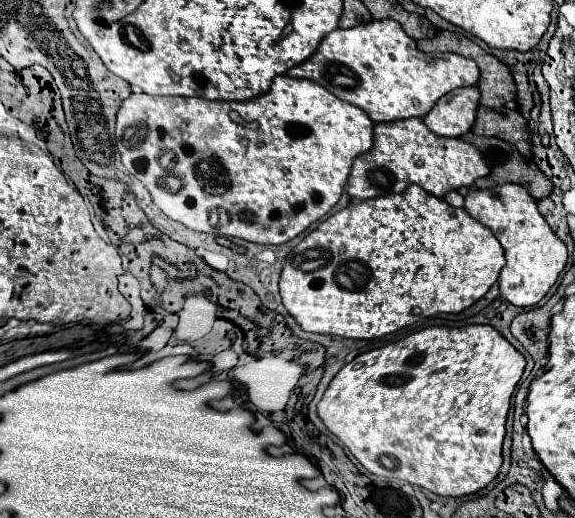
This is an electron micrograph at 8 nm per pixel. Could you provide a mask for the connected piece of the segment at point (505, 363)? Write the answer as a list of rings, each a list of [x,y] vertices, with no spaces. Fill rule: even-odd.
[[[471,324],[463,328],[445,328],[445,326],[429,326],[423,328],[415,334],[409,334],[397,342],[391,342],[383,348],[375,348],[369,352],[363,352],[355,356],[349,364],[345,364],[343,370],[337,372],[337,376],[331,380],[329,388],[325,390],[321,402],[317,404],[317,414],[323,420],[323,424],[349,448],[349,452],[371,472],[377,476],[387,476],[387,478],[401,478],[413,486],[421,486],[433,494],[439,496],[469,496],[485,488],[501,470],[503,456],[503,440],[505,440],[505,422],[507,422],[507,412],[511,406],[511,394],[521,380],[521,374],[525,370],[525,358],[493,328],[493,326],[481,326],[481,324]],[[383,456],[387,456],[393,466],[387,468],[383,466]]]

